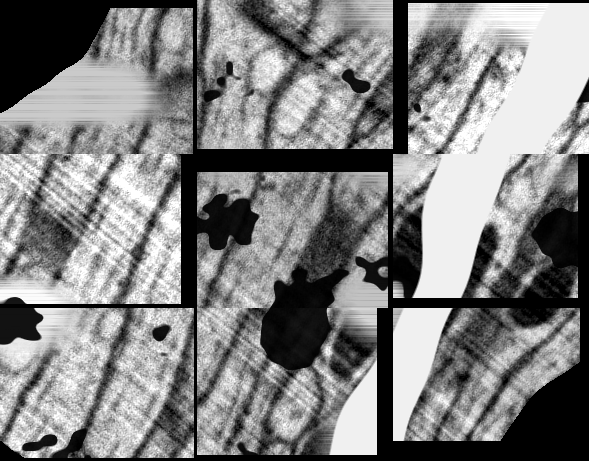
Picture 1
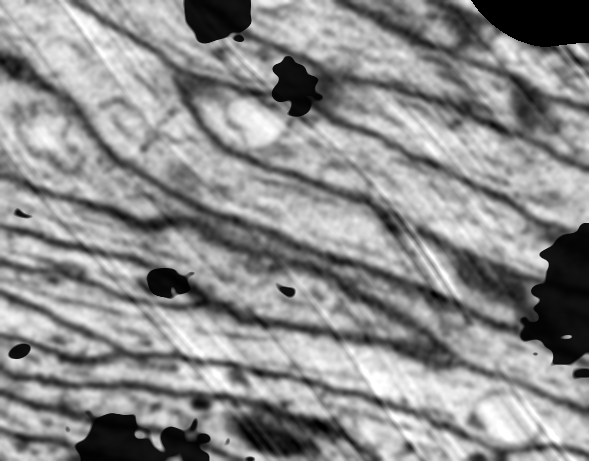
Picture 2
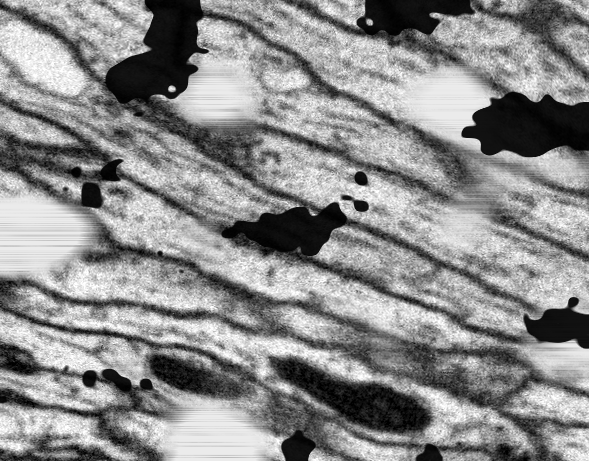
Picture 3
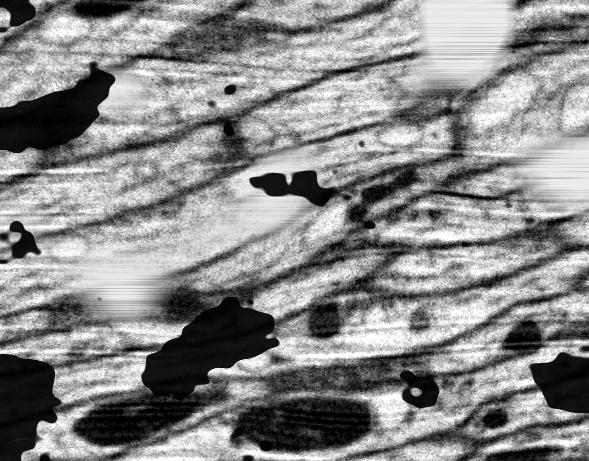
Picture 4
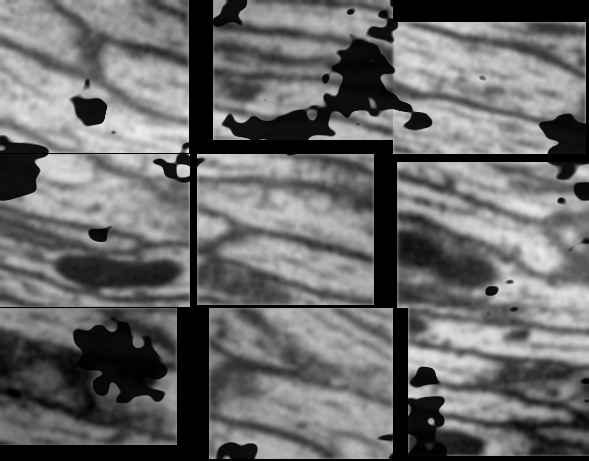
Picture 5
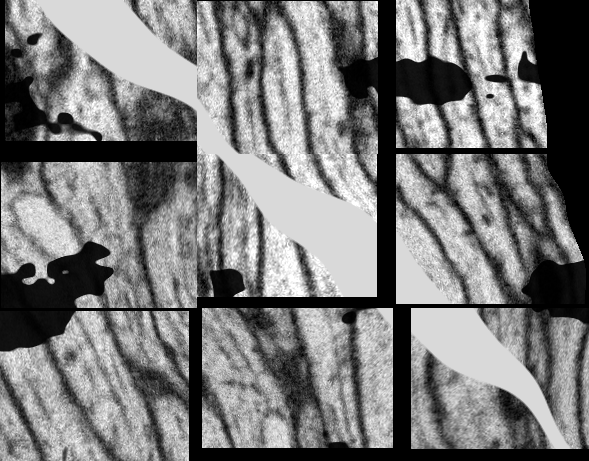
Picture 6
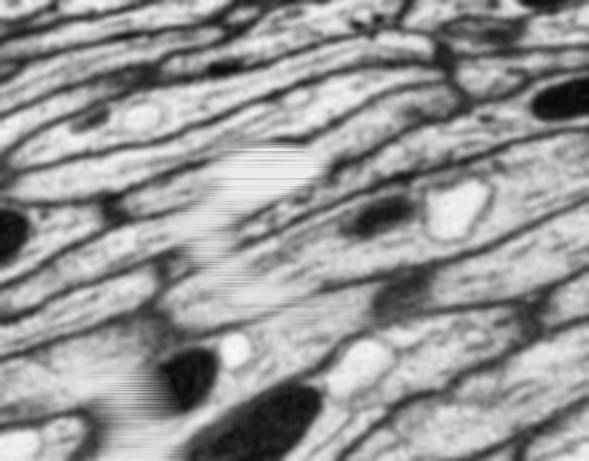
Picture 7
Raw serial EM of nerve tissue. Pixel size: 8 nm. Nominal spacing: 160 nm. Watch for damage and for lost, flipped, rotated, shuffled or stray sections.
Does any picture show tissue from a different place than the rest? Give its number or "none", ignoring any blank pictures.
none

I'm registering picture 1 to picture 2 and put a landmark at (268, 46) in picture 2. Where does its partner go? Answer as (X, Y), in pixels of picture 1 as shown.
(111, 49)

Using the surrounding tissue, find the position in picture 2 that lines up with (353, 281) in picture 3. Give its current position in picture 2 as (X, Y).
(370, 319)

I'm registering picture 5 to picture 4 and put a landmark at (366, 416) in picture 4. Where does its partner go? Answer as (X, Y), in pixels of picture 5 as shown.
(563, 381)

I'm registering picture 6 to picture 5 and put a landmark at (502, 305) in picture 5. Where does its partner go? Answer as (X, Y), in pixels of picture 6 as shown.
(469, 164)

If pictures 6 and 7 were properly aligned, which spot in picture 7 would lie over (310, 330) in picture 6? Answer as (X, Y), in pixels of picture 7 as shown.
(448, 114)

